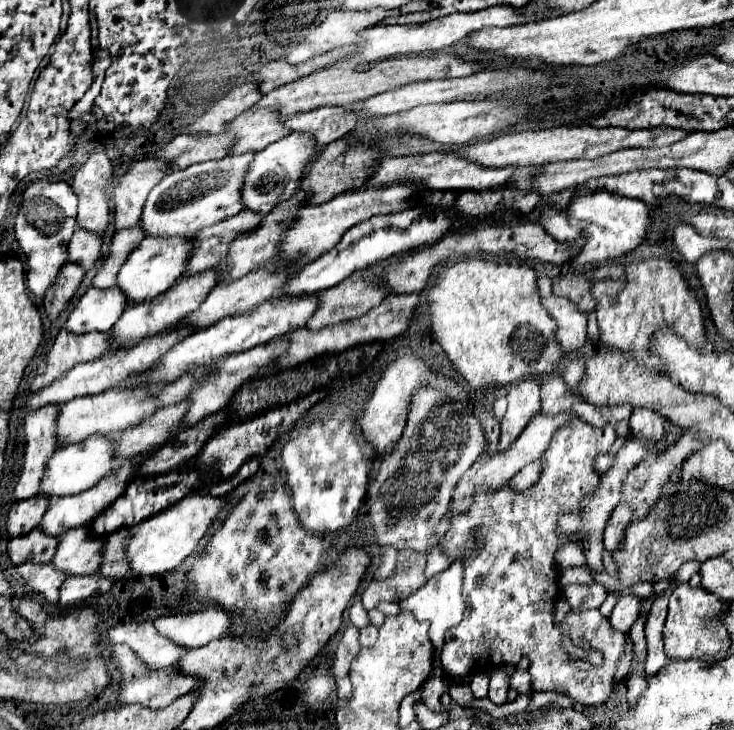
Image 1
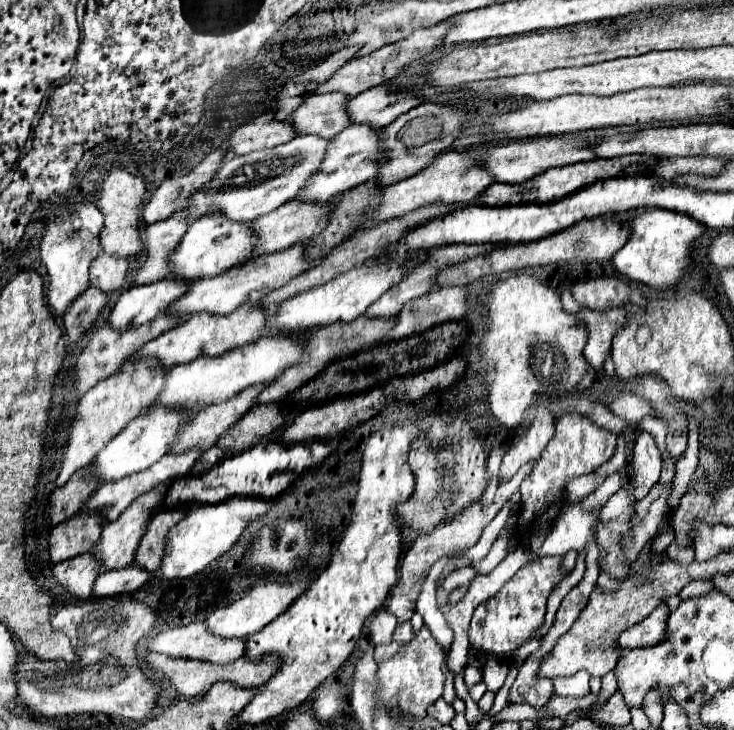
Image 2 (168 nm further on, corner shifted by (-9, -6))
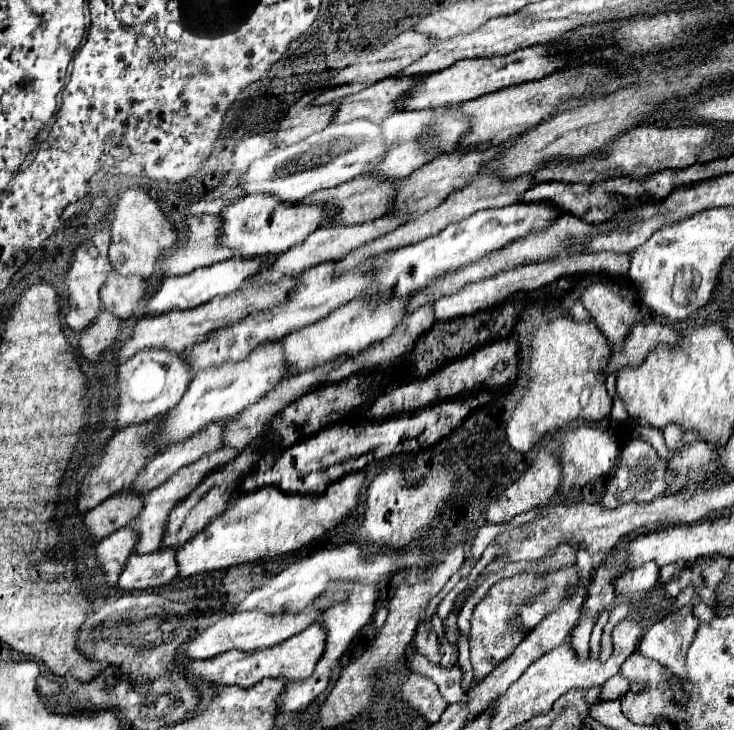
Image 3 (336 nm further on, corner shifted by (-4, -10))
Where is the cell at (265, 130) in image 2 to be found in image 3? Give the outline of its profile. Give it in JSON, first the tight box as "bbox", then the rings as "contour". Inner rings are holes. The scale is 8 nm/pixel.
{"bbox":[273,92,337,146],"contour":[[[317,92],[305,94],[295,106],[291,106],[289,116],[285,116],[279,122],[279,128],[273,132],[273,142],[277,146],[297,144],[297,142],[305,140],[307,136],[327,128],[327,124],[333,120],[337,104],[329,102],[329,104],[315,106],[313,100],[317,96],[319,96]]]}

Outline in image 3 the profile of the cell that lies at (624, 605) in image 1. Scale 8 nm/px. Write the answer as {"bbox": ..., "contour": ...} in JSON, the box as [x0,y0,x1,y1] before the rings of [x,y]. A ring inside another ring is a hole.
{"bbox":[637,606,699,678],"contour":[[[683,606],[661,622],[653,624],[637,644],[637,652],[661,662],[673,674],[677,674],[677,678],[685,678],[685,654],[695,638],[697,628],[699,620],[693,616],[693,608]]]}

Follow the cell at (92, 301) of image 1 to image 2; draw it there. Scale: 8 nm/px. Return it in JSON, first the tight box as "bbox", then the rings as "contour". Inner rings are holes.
{"bbox":[108,278,190,330],"contour":[[[164,278],[146,286],[132,286],[124,290],[118,302],[112,306],[108,314],[108,326],[114,330],[130,330],[138,328],[158,314],[166,310],[166,306],[182,296],[190,286],[178,286],[178,282],[170,282]]]}

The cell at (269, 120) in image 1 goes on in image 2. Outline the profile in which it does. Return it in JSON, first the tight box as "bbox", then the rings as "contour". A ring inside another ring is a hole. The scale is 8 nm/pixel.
{"bbox":[286,92,350,138],"contour":[[[342,92],[308,96],[286,122],[294,128],[296,136],[316,134],[320,138],[330,138],[330,134],[338,134],[338,130],[350,126],[346,114],[342,114],[342,102],[346,98],[348,96]]]}

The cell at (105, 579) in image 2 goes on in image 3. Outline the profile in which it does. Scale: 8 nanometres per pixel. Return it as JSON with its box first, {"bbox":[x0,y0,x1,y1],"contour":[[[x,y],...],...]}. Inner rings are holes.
{"bbox":[119,550,177,590],"contour":[[[157,550],[153,554],[133,554],[119,576],[119,588],[141,590],[165,586],[177,578],[177,550]]]}

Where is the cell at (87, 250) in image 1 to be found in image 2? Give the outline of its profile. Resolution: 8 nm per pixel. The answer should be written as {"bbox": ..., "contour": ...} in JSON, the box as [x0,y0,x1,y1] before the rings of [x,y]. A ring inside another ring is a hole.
{"bbox":[90,250,130,292],"contour":[[[100,250],[100,254],[90,264],[90,284],[98,286],[102,292],[114,292],[122,288],[128,280],[130,262]]]}

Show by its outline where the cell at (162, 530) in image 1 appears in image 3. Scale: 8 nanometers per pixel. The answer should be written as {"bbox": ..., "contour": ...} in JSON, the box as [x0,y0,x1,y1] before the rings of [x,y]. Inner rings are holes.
{"bbox":[177,472,365,576],"contour":[[[363,472],[345,474],[343,478],[339,478],[331,486],[327,486],[327,490],[323,494],[289,494],[289,492],[279,490],[277,486],[263,486],[261,490],[235,498],[223,516],[215,518],[199,536],[195,536],[193,540],[189,540],[187,544],[183,544],[179,548],[179,558],[177,558],[179,574],[193,576],[193,574],[199,574],[205,570],[231,568],[237,564],[253,562],[253,560],[267,558],[267,556],[279,556],[279,554],[287,554],[287,552],[295,552],[295,550],[303,548],[305,544],[321,538],[329,530],[339,526],[349,516],[349,512],[353,512],[357,508],[363,478],[365,478]]]}

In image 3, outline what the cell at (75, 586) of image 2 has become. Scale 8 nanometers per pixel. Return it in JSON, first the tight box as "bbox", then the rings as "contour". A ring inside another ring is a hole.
{"bbox":[99,526,137,586],"contour":[[[133,526],[119,528],[117,532],[101,540],[99,564],[103,570],[105,582],[109,582],[111,586],[117,584],[119,574],[123,572],[129,556],[133,556],[135,546],[137,546],[137,530],[133,530]]]}

